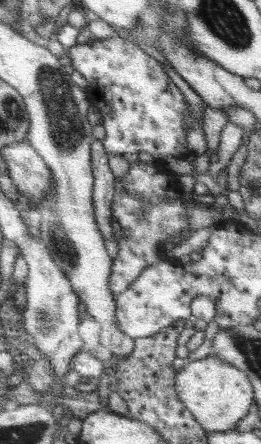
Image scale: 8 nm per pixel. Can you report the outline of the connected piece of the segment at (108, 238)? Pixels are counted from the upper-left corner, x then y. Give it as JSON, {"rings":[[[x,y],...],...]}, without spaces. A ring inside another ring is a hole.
{"rings":[[[103,139],[94,141],[93,145],[93,205],[96,209],[97,224],[100,226],[102,236],[109,255],[113,258],[118,254],[118,240],[112,235],[112,203],[115,193],[114,185],[117,179],[112,174],[108,161],[111,156],[105,152]]]}

